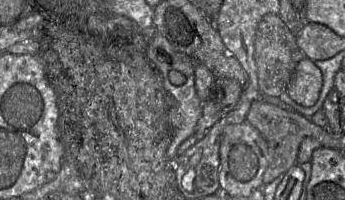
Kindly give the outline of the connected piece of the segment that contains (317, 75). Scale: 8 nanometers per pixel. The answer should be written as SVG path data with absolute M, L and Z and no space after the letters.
M305 57L298 62L286 93L298 104L311 107L317 102L322 86L321 70Z

